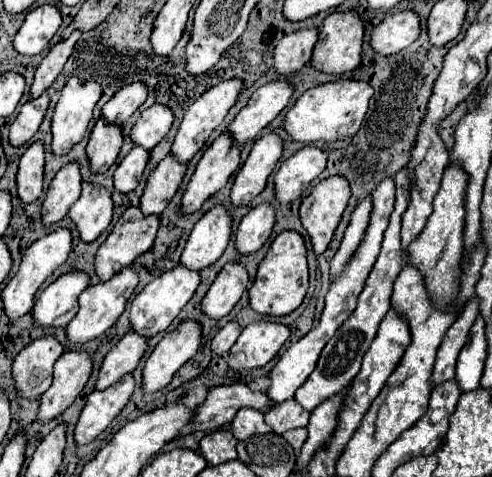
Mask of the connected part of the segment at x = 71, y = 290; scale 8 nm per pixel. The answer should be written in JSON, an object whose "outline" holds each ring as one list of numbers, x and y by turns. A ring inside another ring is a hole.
{"outline":[[70,272,52,282,32,308,34,326,64,328,78,312,78,296,88,288,88,274]]}

